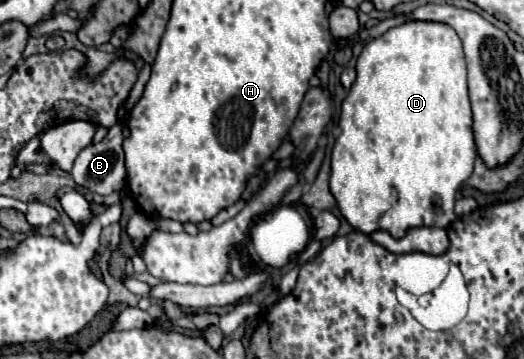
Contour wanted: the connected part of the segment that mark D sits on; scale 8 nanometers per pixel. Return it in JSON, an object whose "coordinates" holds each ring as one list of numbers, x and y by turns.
{"coordinates":[[408,21,400,27,392,27,382,37,372,39,364,45,358,61,356,61,358,79,352,85,348,97,342,103,340,111,340,129,342,135,338,137,332,149,332,175,330,175,330,191,338,203,342,217,360,233,372,235,374,231,386,231,392,237,400,239,412,227,442,227,446,229,454,219,454,201,458,187,470,177,474,159,476,159,476,145,472,137,472,111,468,101,468,87,466,87,466,63,462,53,462,43,456,31,444,23,426,23,426,21]]}

